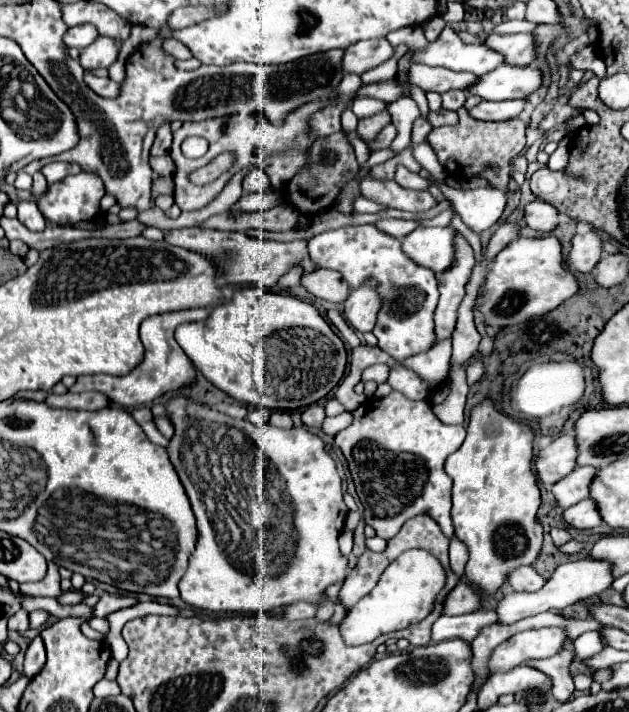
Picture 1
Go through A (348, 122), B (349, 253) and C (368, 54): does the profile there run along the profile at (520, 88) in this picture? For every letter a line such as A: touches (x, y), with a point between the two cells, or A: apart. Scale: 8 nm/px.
A: apart
B: apart
C: apart

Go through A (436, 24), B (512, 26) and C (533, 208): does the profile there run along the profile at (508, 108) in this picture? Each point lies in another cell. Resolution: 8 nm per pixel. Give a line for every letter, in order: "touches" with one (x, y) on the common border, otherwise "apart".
A: apart
B: apart
C: apart

